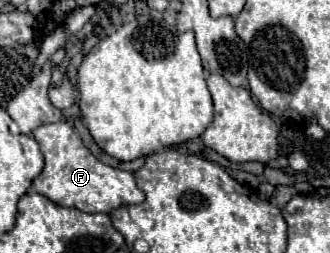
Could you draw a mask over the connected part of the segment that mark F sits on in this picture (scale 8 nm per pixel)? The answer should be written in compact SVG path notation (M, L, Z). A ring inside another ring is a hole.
M68 121L42 125L34 129L32 135L44 155L44 169L32 181L32 187L52 203L60 207L74 207L86 213L110 213L122 205L136 205L144 201L144 193L138 189L134 175L98 161L82 145L82 139Z

